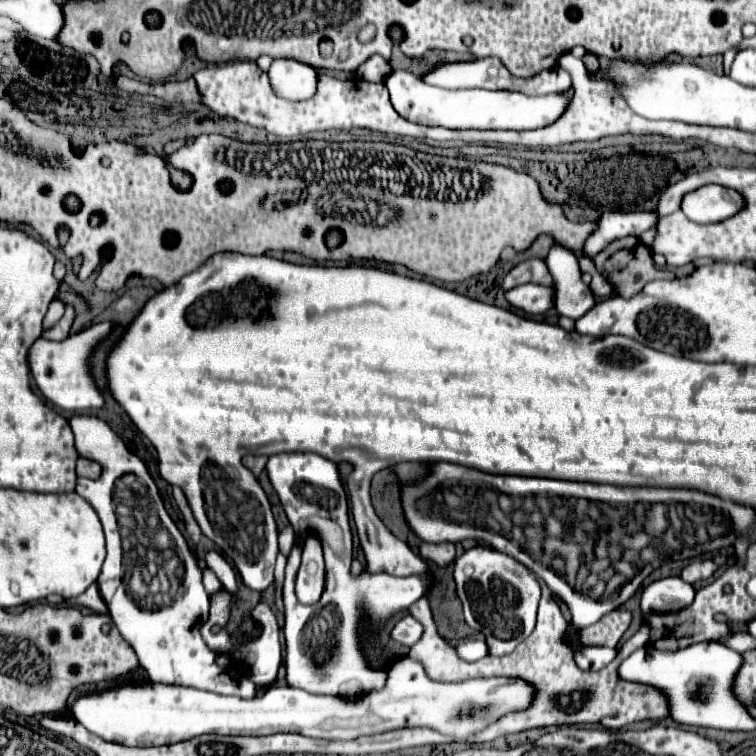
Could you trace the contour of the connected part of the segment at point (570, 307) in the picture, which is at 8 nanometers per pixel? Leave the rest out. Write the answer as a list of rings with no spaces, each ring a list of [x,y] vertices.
[[[554,244],[546,258],[548,270],[556,282],[556,310],[560,316],[568,316],[572,320],[582,318],[590,308],[594,308],[596,298],[592,290],[582,282],[582,272],[578,268],[576,252]]]

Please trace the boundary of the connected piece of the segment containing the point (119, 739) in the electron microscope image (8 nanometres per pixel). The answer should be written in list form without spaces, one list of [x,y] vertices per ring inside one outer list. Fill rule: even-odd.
[[[408,656],[396,660],[390,666],[388,682],[380,692],[370,692],[362,696],[362,700],[342,700],[332,696],[314,696],[300,688],[292,686],[272,686],[270,690],[242,700],[236,696],[220,696],[214,692],[196,690],[190,686],[178,684],[162,684],[162,682],[142,682],[142,684],[120,684],[114,688],[106,688],[102,692],[92,692],[76,698],[68,704],[72,716],[84,724],[96,736],[116,742],[122,746],[162,746],[174,744],[182,740],[190,740],[200,734],[226,734],[226,736],[270,736],[278,732],[294,732],[320,740],[356,740],[358,736],[372,736],[390,732],[394,728],[434,728],[444,736],[452,736],[456,740],[466,740],[474,736],[474,732],[482,732],[486,724],[494,724],[502,716],[510,712],[524,712],[534,704],[536,688],[516,678],[508,676],[492,676],[492,678],[474,678],[462,682],[434,682],[426,676],[420,662],[410,660]]]

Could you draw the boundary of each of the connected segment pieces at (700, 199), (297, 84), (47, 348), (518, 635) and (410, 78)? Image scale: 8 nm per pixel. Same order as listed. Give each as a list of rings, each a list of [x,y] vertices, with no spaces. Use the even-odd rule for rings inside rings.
[[[710,184],[688,192],[682,198],[680,208],[692,222],[714,224],[734,216],[742,208],[742,204],[744,200],[738,192],[718,184]]]
[[[270,66],[268,70],[270,84],[278,96],[290,102],[302,102],[314,96],[318,88],[318,74],[312,66],[300,66],[300,68],[276,68]]]
[[[110,322],[94,324],[74,336],[68,336],[62,342],[52,342],[38,338],[30,348],[30,372],[34,376],[36,386],[40,388],[42,396],[52,402],[54,406],[66,410],[66,412],[86,412],[94,410],[104,404],[104,398],[100,390],[94,386],[94,380],[88,372],[88,356],[92,348],[112,330]]]
[[[474,546],[466,550],[456,562],[454,562],[454,582],[456,582],[456,592],[458,598],[464,606],[464,618],[466,624],[486,636],[490,656],[506,656],[510,654],[522,640],[526,640],[536,624],[536,612],[538,612],[538,602],[542,596],[542,586],[536,580],[536,576],[518,560],[492,550],[488,546]]]
[[[394,70],[386,78],[390,90],[390,102],[394,110],[414,124],[442,126],[450,130],[534,130],[554,124],[562,112],[570,106],[570,96],[566,94],[546,94],[546,96],[522,96],[518,92],[490,92],[490,90],[442,90],[424,84],[420,76]]]

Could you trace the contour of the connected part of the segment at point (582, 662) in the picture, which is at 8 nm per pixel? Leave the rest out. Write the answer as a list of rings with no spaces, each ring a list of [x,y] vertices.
[[[582,646],[574,649],[574,660],[583,670],[599,671],[616,658],[616,648]]]

